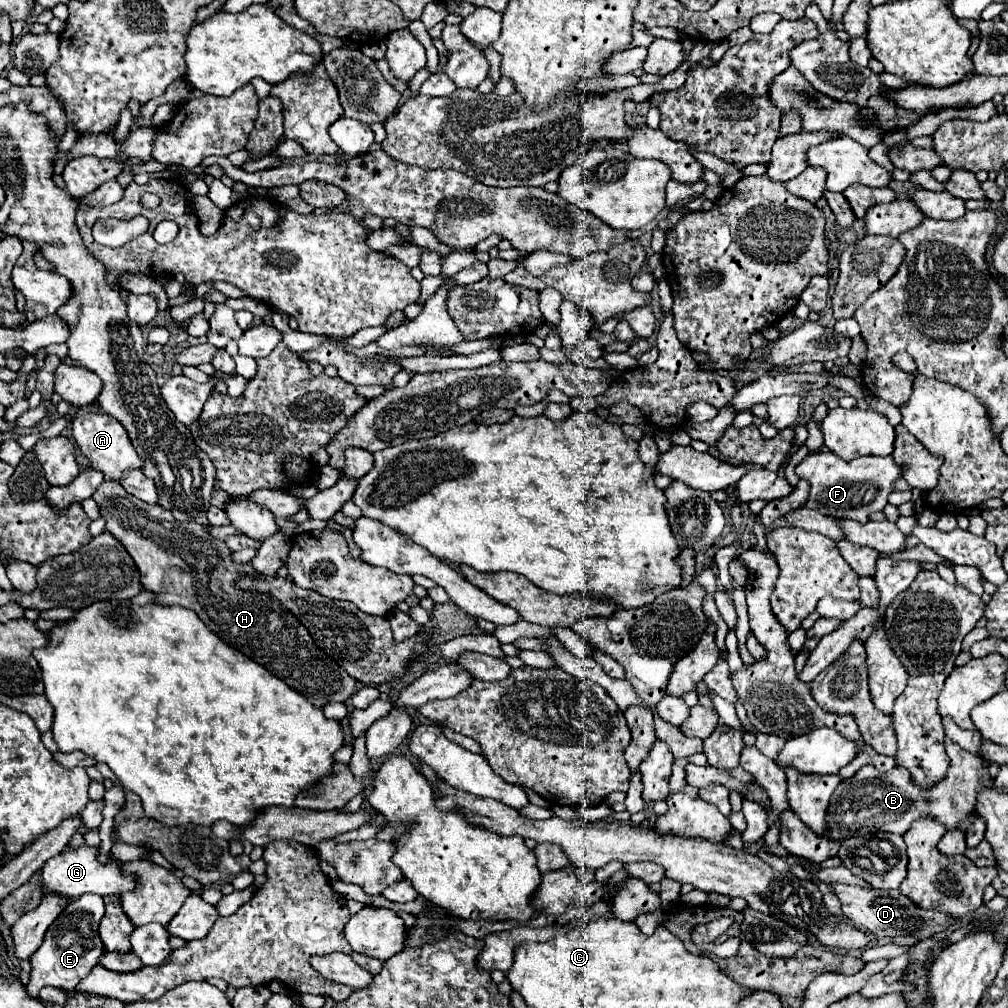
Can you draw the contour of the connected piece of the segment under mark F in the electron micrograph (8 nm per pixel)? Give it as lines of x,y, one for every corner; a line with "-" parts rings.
819,452
819,454
809,454
797,466
797,476
809,480
811,484
807,508
819,510
831,518
867,522
871,512
883,510
883,506
887,504
887,496
893,492
895,482
903,476
903,466
897,464
893,456
887,458
863,456
845,462
833,452

